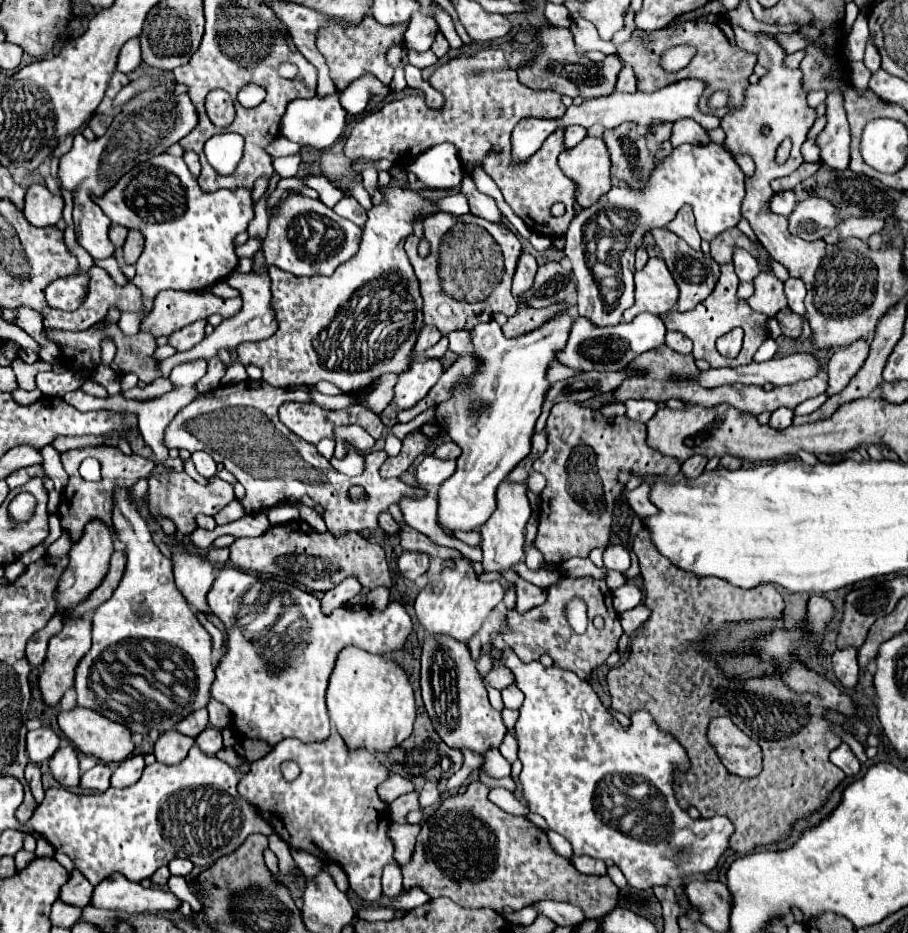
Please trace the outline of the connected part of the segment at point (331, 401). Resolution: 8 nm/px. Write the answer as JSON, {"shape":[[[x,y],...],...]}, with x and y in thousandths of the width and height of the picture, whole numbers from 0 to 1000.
{"shape":[[[337,413],[337,415],[343,422],[345,431],[355,437],[358,437],[359,439],[372,439],[382,437],[382,435],[390,433],[392,430],[392,428],[388,424],[361,424],[348,419],[344,413]]]}

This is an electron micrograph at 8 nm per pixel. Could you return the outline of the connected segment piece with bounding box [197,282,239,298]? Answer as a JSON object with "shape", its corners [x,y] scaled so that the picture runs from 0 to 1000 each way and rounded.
{"shape":[[[241,302],[241,304],[237,304],[237,307],[228,307],[228,309],[224,309],[224,311],[217,311],[219,315],[237,315],[237,317],[241,317],[241,319],[259,319],[259,317],[263,317],[263,313],[259,311],[259,309],[254,309],[254,307],[250,307],[250,302]]]}

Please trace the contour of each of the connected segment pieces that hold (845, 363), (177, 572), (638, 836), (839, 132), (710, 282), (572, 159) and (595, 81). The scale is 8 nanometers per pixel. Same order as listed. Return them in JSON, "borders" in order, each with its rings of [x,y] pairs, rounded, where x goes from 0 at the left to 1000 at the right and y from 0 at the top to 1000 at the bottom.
{"borders":[[[[942,364],[928,373],[922,373],[920,379],[913,386],[911,399],[913,399],[913,416],[911,422],[917,424],[924,418],[928,418],[935,407],[946,399],[953,384],[957,379],[957,367],[955,364]]],[[[193,581],[188,585],[188,602],[191,602],[193,628],[204,639],[208,650],[213,650],[217,656],[230,658],[226,639],[237,622],[232,602],[228,602],[217,592],[208,592],[206,585],[199,581]]],[[[552,684],[543,686],[541,701],[550,703],[550,710],[567,722],[567,733],[578,744],[567,782],[572,815],[576,817],[572,838],[576,840],[583,868],[598,875],[605,890],[622,896],[631,905],[635,917],[646,915],[660,922],[675,922],[686,932],[691,947],[699,954],[715,954],[719,950],[730,950],[741,941],[783,935],[792,926],[792,920],[803,909],[809,885],[798,875],[763,879],[748,866],[741,853],[739,834],[746,823],[759,823],[757,808],[737,785],[724,778],[713,761],[699,761],[693,780],[686,780],[662,755],[651,733],[635,722],[613,714],[600,716],[594,710],[576,712],[563,695],[556,695]]],[[[917,96],[911,101],[911,135],[900,146],[904,171],[920,182],[935,178],[935,133],[928,116],[928,99]]],[[[726,244],[726,247],[717,247],[724,264],[728,266],[728,274],[741,296],[741,300],[746,302],[748,309],[748,322],[746,322],[746,332],[748,334],[759,334],[763,332],[768,326],[772,326],[787,309],[790,300],[792,300],[792,283],[781,274],[774,272],[772,268],[765,270],[763,266],[759,266],[757,262],[752,262],[743,251],[739,251],[735,244]]],[[[644,146],[633,159],[616,165],[620,186],[633,197],[633,214],[640,223],[653,221],[673,202],[673,171],[664,148]]],[[[611,28],[594,30],[589,43],[596,49],[594,58],[589,60],[589,64],[583,71],[576,71],[576,73],[569,75],[572,88],[576,88],[580,94],[585,94],[585,96],[611,96],[611,99],[622,101],[627,105],[640,103],[642,107],[671,103],[671,101],[677,99],[680,79],[684,75],[684,64],[682,64],[680,58],[669,60],[660,69],[651,66],[649,62],[640,60],[633,54],[631,36],[624,30],[611,30]]]]}

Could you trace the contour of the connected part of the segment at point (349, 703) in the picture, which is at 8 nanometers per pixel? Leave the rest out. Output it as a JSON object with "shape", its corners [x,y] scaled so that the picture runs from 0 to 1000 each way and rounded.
{"shape":[[[393,692],[373,697],[360,735],[365,774],[387,802],[426,806],[439,800],[455,782],[459,757],[448,722],[439,712],[420,701],[406,701]]]}

